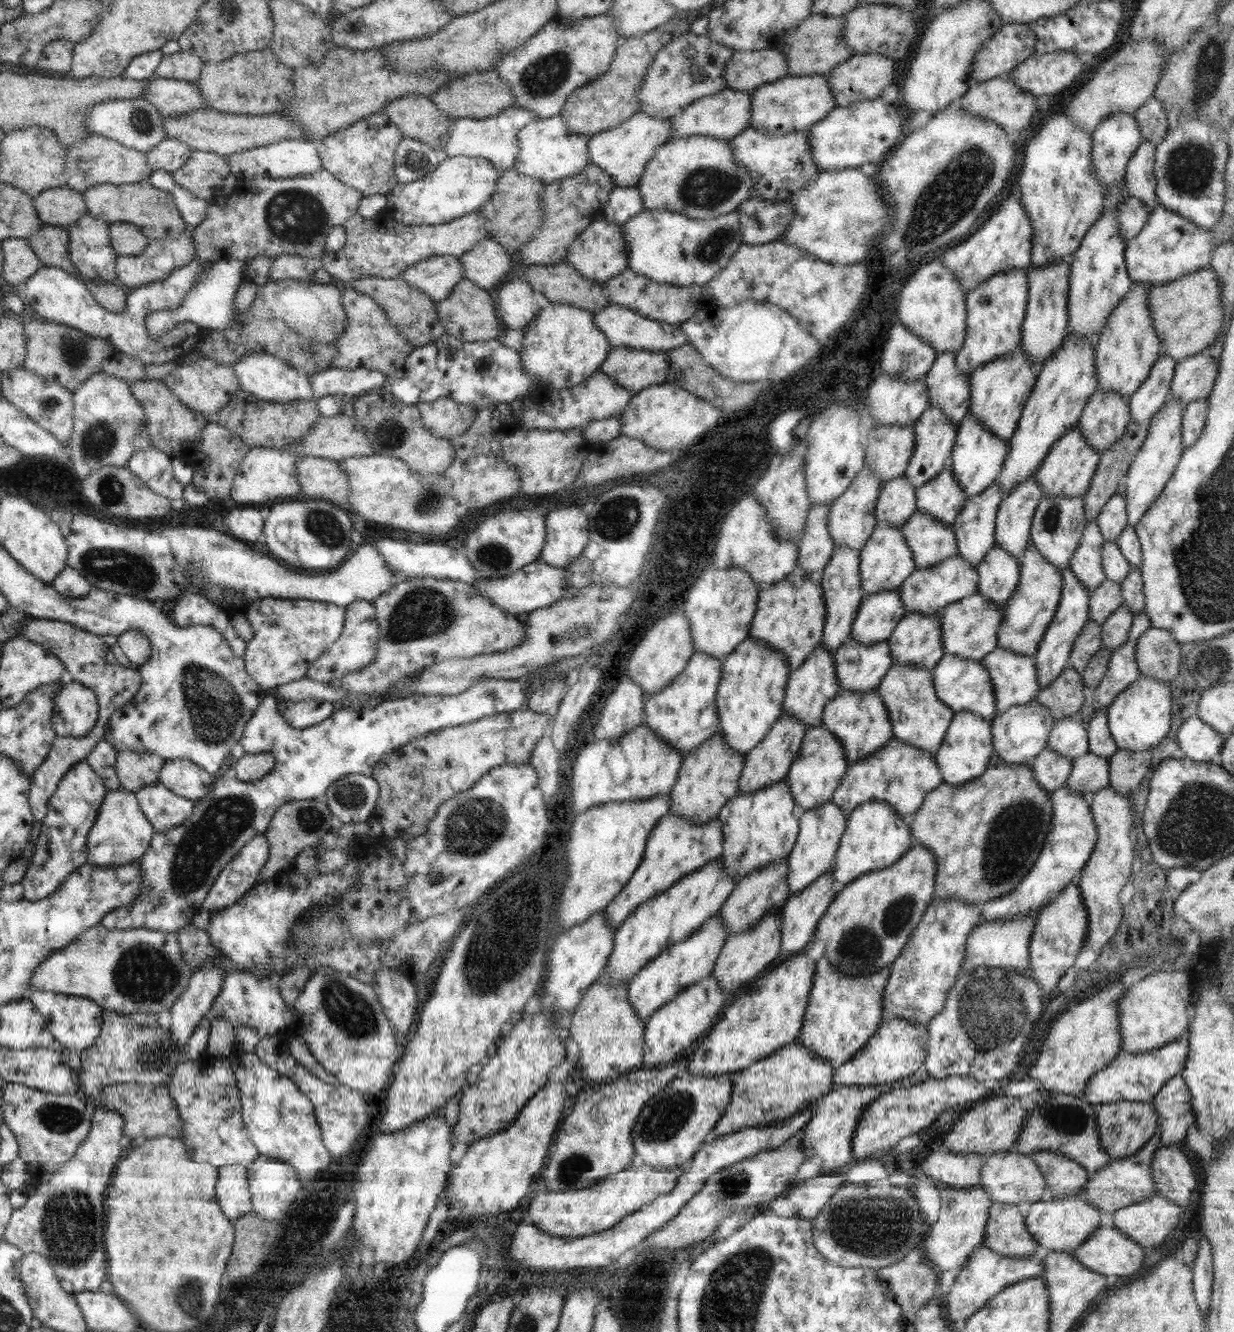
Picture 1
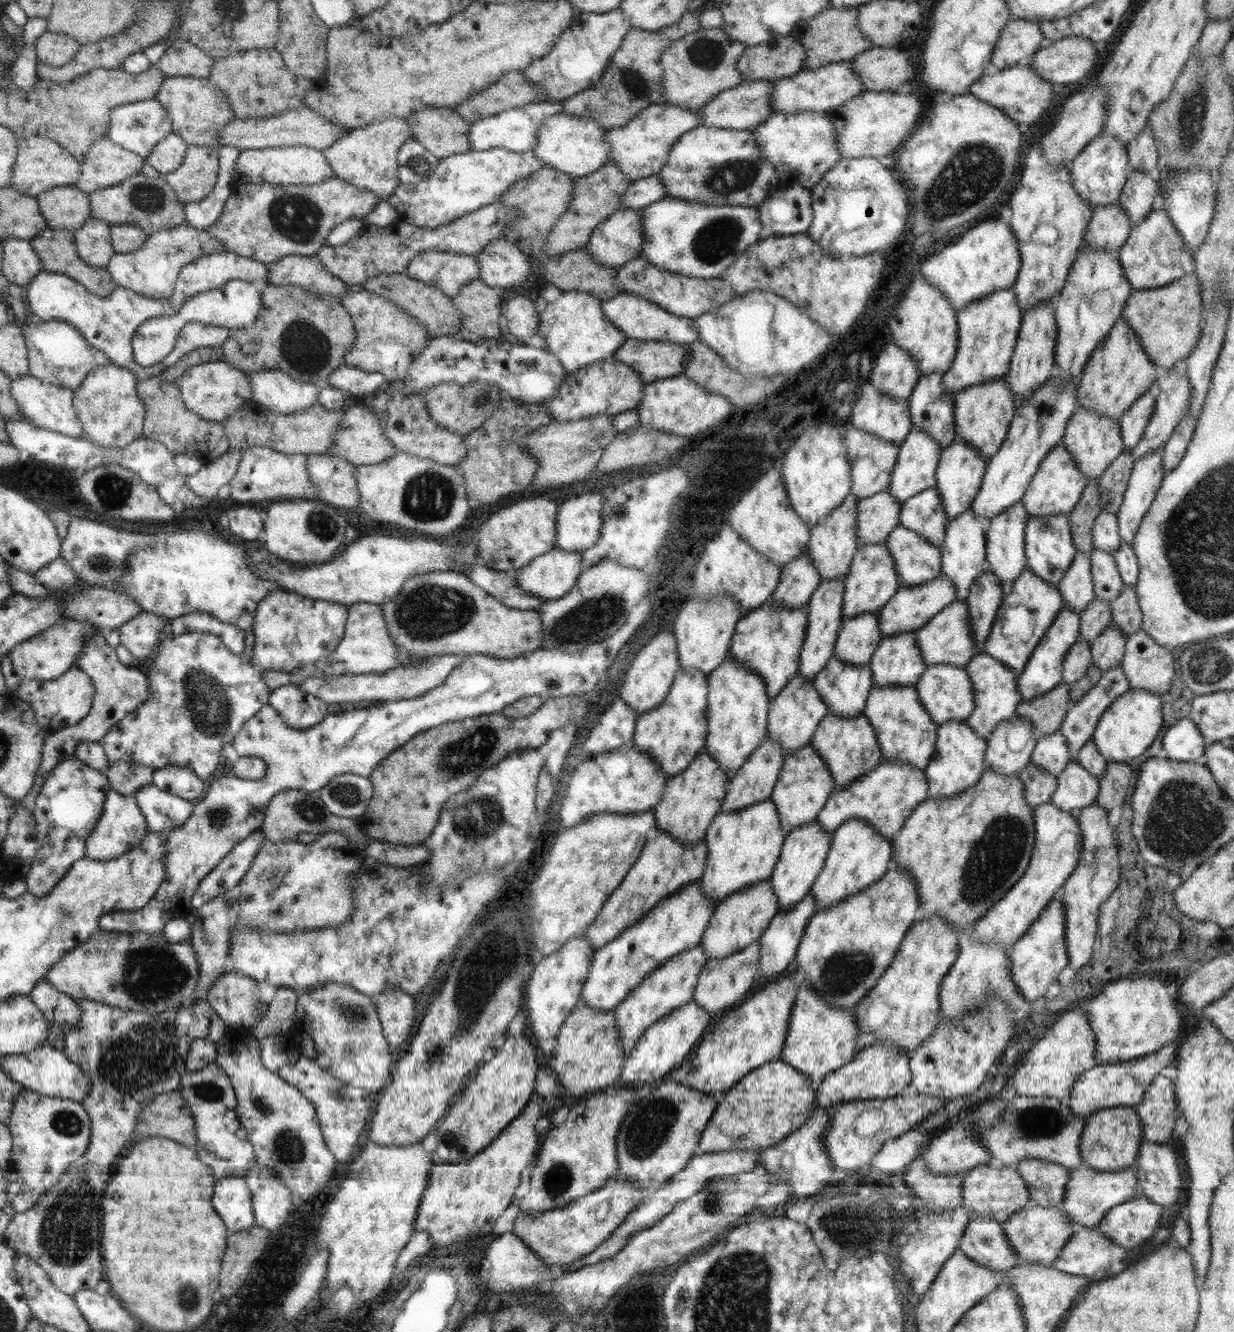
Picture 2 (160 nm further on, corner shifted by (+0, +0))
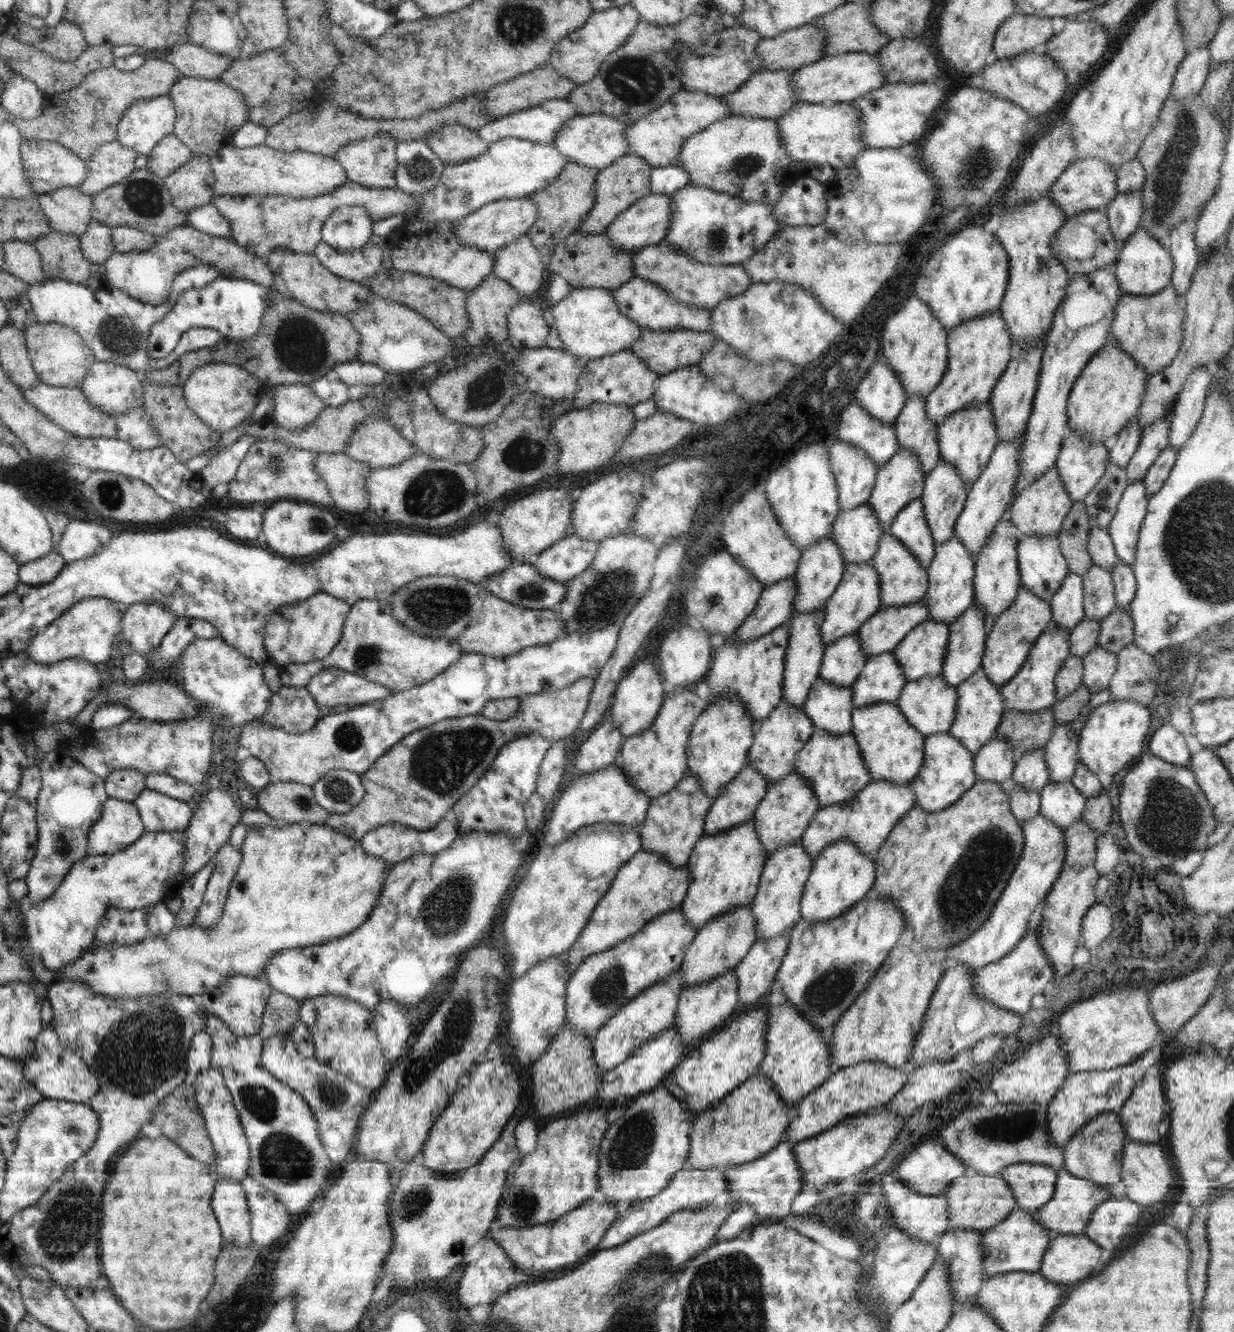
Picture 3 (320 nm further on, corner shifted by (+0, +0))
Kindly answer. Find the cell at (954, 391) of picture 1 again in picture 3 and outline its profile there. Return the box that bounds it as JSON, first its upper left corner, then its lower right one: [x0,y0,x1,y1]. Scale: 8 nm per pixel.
[894,398,941,475]

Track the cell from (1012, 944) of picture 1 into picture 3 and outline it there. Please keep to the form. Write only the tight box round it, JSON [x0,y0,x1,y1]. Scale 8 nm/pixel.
[910,962,1024,1068]

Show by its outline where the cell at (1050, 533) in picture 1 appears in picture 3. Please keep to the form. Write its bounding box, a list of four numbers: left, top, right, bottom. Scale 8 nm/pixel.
[1017,534,1069,603]

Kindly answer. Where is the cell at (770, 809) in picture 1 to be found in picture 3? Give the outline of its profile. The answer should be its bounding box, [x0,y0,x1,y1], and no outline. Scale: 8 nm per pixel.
[681,818,768,930]

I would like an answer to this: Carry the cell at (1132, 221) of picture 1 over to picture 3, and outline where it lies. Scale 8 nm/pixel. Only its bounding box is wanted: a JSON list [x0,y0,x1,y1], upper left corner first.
[1051,207,1120,277]

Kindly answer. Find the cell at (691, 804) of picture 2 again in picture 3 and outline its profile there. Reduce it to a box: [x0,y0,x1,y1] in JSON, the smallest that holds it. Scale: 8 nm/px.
[636,772,712,866]

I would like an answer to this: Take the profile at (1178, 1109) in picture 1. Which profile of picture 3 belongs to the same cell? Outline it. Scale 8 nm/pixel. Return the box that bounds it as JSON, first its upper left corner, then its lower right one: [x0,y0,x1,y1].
[1118,1071,1166,1144]

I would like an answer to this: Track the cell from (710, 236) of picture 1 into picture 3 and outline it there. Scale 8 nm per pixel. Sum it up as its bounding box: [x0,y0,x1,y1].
[665,185,779,265]

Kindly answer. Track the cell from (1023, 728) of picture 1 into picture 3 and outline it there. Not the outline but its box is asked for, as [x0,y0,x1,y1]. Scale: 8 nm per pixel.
[974,736,1018,782]

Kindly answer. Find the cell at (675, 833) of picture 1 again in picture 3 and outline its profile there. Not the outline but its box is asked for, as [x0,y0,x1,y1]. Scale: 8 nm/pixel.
[566,849,690,973]

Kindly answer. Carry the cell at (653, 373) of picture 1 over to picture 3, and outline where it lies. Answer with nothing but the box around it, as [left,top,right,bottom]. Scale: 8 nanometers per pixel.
[630,329,719,375]

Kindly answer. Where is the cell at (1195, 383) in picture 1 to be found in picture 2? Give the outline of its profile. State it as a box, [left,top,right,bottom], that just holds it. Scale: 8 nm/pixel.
[1130,369,1191,459]

